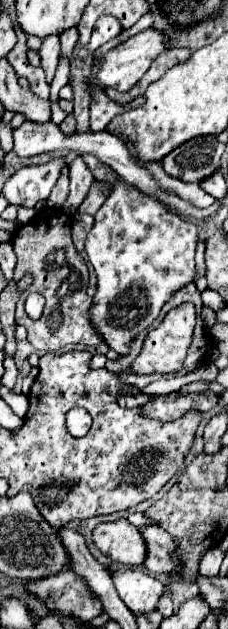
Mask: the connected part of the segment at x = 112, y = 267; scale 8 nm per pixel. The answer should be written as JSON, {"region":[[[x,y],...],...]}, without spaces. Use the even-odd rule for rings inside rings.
{"region":[[[115,184],[113,192],[105,200],[105,204],[95,214],[93,230],[85,240],[85,252],[89,262],[97,272],[97,294],[91,306],[91,322],[103,334],[103,340],[109,348],[117,354],[127,354],[129,342],[141,330],[149,328],[157,318],[161,306],[169,300],[169,296],[189,284],[195,276],[195,248],[197,248],[197,228],[193,222],[181,220],[179,216],[171,214],[163,204],[155,198],[137,192],[131,186]]]}

